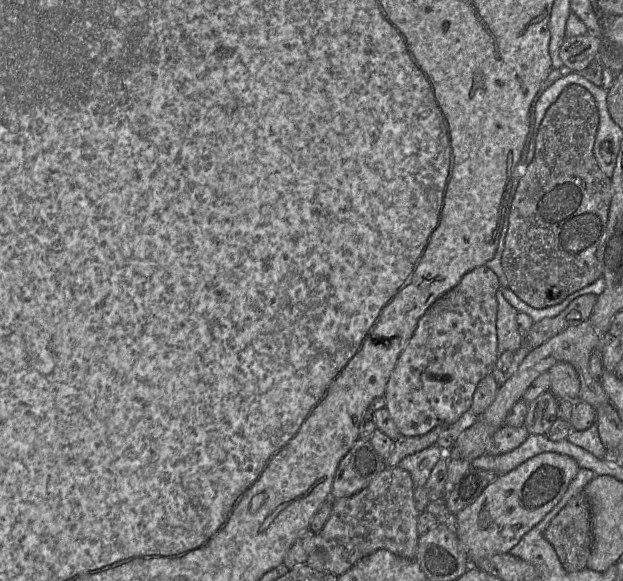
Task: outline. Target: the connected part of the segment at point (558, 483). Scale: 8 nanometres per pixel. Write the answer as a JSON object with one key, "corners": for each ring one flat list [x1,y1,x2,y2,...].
{"corners":[[544,452,532,457,510,472,499,475,486,486,474,502,455,515,457,521,455,534,468,555,469,564,473,565,474,562,484,557,508,553,560,501,579,469,576,460,570,456]]}

